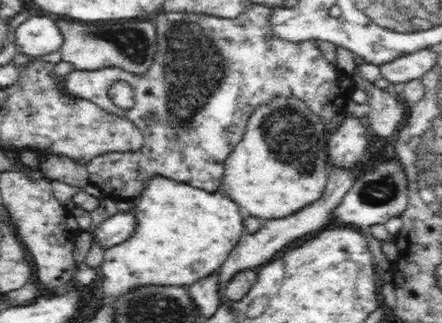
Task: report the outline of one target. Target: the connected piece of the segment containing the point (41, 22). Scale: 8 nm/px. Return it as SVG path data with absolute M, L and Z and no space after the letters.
M30 16L16 29L16 48L24 55L40 58L59 51L63 35L48 17Z

